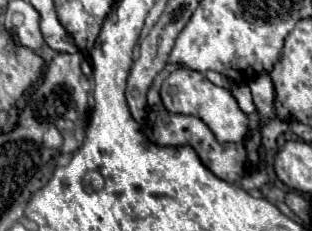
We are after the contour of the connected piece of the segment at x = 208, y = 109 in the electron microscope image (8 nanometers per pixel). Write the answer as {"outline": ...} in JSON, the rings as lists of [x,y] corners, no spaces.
{"outline":[[[189,68],[175,70],[163,80],[159,92],[161,92],[163,106],[171,114],[191,114],[191,116],[201,118],[213,130],[219,142],[243,142],[247,134],[247,116],[239,110],[229,90],[211,84],[201,72],[189,70]]]}

